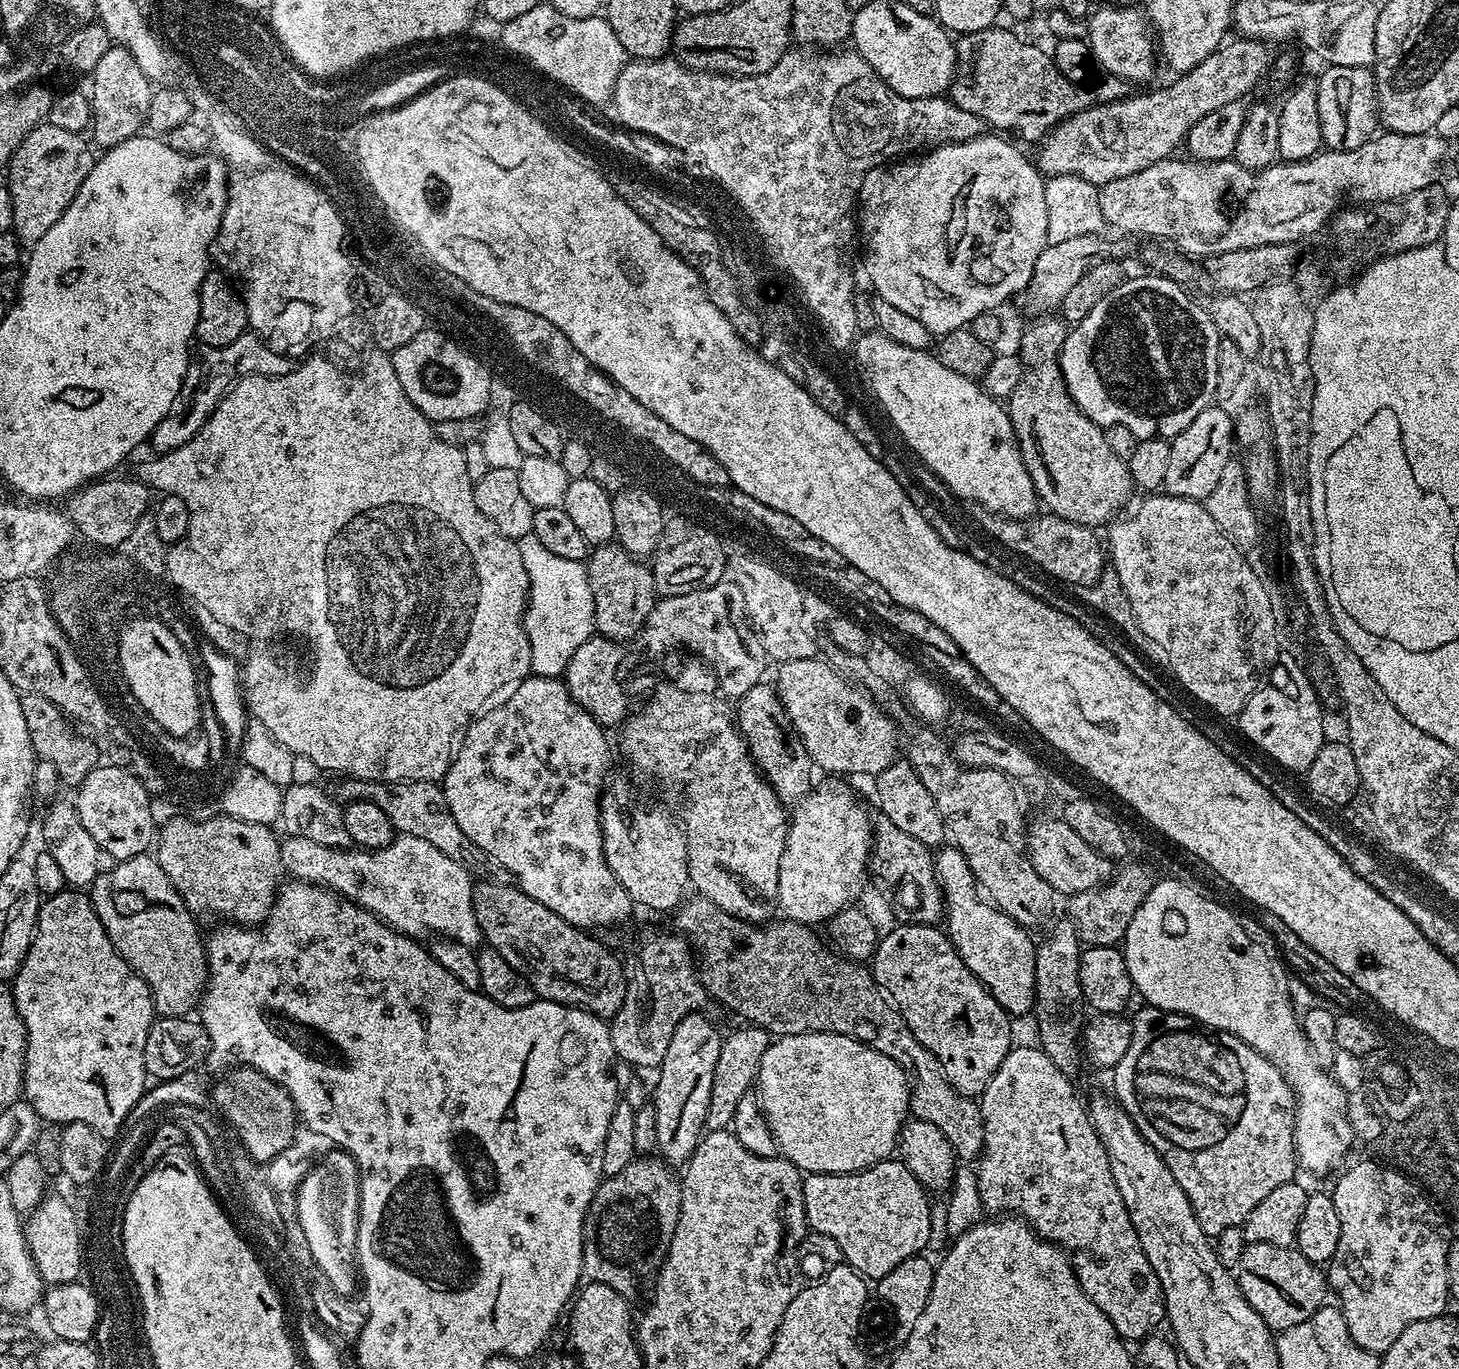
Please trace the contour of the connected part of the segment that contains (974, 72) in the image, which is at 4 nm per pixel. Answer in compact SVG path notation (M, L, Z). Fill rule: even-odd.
M993 26L986 30L978 30L977 32L965 32L955 41L956 45L956 75L952 78L952 87L950 89L950 99L952 103L958 105L962 110L970 110L970 114L980 117L985 125L994 127L996 130L1004 130L1000 128L1013 128L1018 135L1024 140L1033 140L1039 142L1052 131L1056 125L1060 124L1066 118L1070 118L1074 114L1078 114L1082 110L1092 107L1094 97L1084 89L1084 86L1078 87L1077 81L1066 78L1066 74L1062 74L1062 70L1058 70L1058 66L1052 61L1051 55L1047 51L1043 52L1036 44L1027 44L1024 40L1019 40L1012 32L1007 32L1001 26Z

